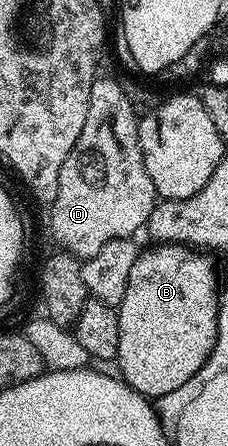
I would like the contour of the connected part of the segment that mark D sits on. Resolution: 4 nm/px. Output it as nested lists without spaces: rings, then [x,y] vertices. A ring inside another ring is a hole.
[[[97,76],[90,87],[90,107],[86,111],[86,127],[74,143],[62,171],[58,175],[58,199],[50,202],[52,209],[52,237],[61,250],[73,253],[75,257],[87,259],[98,255],[106,243],[119,237],[131,238],[145,228],[158,203],[154,183],[146,171],[140,146],[140,122],[130,107],[119,80],[112,77]]]

